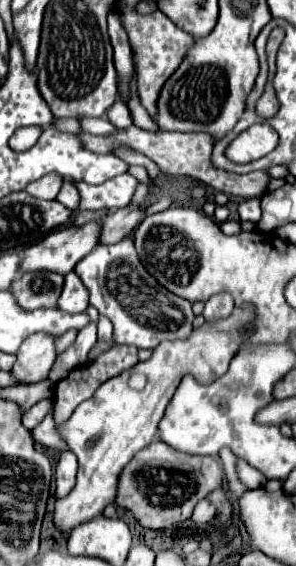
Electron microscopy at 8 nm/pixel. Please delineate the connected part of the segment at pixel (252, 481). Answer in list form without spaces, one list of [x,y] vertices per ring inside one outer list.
[[[239,460],[239,466],[237,466],[237,472],[241,476],[241,480],[245,480],[245,484],[249,484],[249,488],[263,488],[267,484],[267,478],[261,476],[259,470],[251,468],[249,464],[245,464],[243,460]]]

